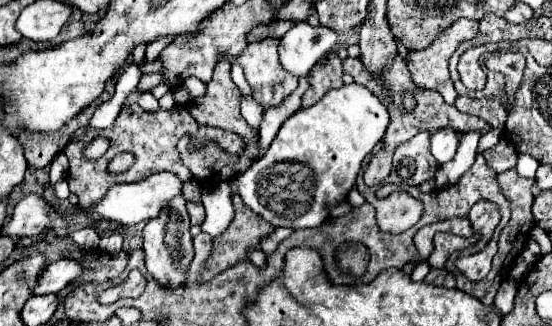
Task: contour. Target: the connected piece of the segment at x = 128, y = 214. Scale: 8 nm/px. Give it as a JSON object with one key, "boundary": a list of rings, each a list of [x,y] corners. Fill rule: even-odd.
{"boundary":[[[160,172],[160,174],[154,174],[142,182],[136,182],[136,184],[112,186],[110,192],[102,198],[102,202],[98,202],[98,206],[94,206],[90,212],[76,210],[74,220],[80,224],[90,224],[90,222],[98,222],[100,218],[108,218],[108,220],[116,220],[124,226],[134,226],[138,222],[158,218],[162,212],[162,206],[170,204],[176,196],[182,196],[182,180],[172,172]]]}

